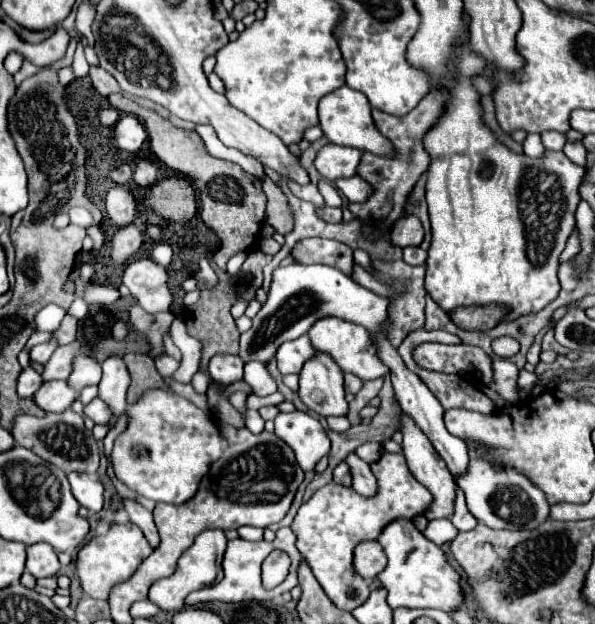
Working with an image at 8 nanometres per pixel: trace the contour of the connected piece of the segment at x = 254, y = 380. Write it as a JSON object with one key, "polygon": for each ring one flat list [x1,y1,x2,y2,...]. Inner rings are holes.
{"polygon":[[251,361,245,365,243,381,247,381,253,387,255,395,271,395,277,391,277,385,271,379,267,367,263,363,257,363,257,361]]}

